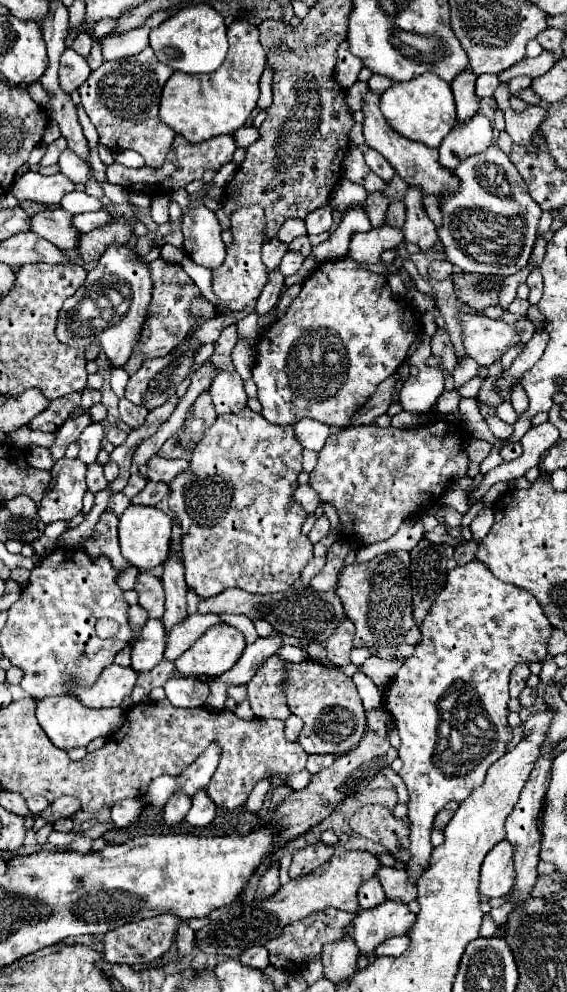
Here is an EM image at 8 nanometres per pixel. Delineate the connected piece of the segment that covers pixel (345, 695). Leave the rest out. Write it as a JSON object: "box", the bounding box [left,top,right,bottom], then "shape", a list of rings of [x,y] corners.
{"box":[287,660,365,754],"shape":[[[315,660],[289,664],[287,704],[293,714],[303,718],[305,726],[297,738],[307,754],[345,754],[353,750],[365,734],[365,708],[349,676],[335,666],[323,666]]]}

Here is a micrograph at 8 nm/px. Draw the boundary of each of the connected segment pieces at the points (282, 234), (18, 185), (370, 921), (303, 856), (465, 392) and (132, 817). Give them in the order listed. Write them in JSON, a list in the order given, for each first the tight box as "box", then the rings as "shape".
[{"box":[277,218,307,244],"shape":[[[289,218],[289,220],[281,226],[277,238],[279,238],[281,242],[285,242],[285,244],[291,244],[291,240],[295,240],[297,236],[303,236],[303,234],[307,234],[307,232],[305,232],[305,222],[303,222],[303,220],[291,220],[291,218]]]},{"box":[9,172,75,206],"shape":[[[27,172],[15,180],[15,184],[11,186],[9,192],[17,200],[31,200],[37,204],[51,206],[51,204],[59,204],[61,198],[73,190],[75,190],[75,184],[71,184],[67,180],[67,176],[63,176],[61,172],[57,172],[53,176]]]},{"box":[353,900,417,960],"shape":[[[391,900],[383,906],[361,910],[357,920],[353,920],[353,942],[357,944],[361,956],[373,960],[377,946],[393,936],[407,936],[415,918],[417,916],[407,908],[407,904]]]},{"box":[289,844,333,878],"shape":[[[317,844],[317,846],[309,846],[309,848],[303,848],[303,850],[297,850],[293,854],[289,876],[291,878],[309,876],[319,866],[323,866],[331,856],[333,856],[333,848],[329,848],[325,844]]]},{"box":[457,378,481,398],"shape":[[[471,378],[467,384],[463,384],[461,388],[457,388],[457,394],[459,396],[463,396],[463,398],[475,398],[477,396],[477,392],[479,392],[479,388],[481,388],[481,378]]]},{"box":[111,800,143,828],"shape":[[[121,800],[111,808],[111,820],[117,824],[117,828],[127,828],[139,820],[143,808],[143,800]]]}]

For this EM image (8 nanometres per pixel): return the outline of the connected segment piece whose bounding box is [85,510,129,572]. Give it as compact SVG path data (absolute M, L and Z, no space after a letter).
M105 510L93 530L93 536L85 542L85 550L89 556L107 556L113 560L117 570L125 570L129 564L119 552L119 538L117 538L117 516L111 510Z

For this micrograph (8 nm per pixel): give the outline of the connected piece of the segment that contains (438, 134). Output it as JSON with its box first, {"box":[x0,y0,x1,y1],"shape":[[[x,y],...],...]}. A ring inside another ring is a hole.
{"box":[379,72,455,148],"shape":[[[425,72],[425,76],[419,76],[417,80],[411,80],[409,84],[395,84],[387,88],[381,94],[379,106],[385,120],[395,132],[399,132],[401,136],[409,140],[421,142],[429,148],[439,148],[443,138],[455,126],[455,102],[453,102],[451,86],[431,72]]]}

